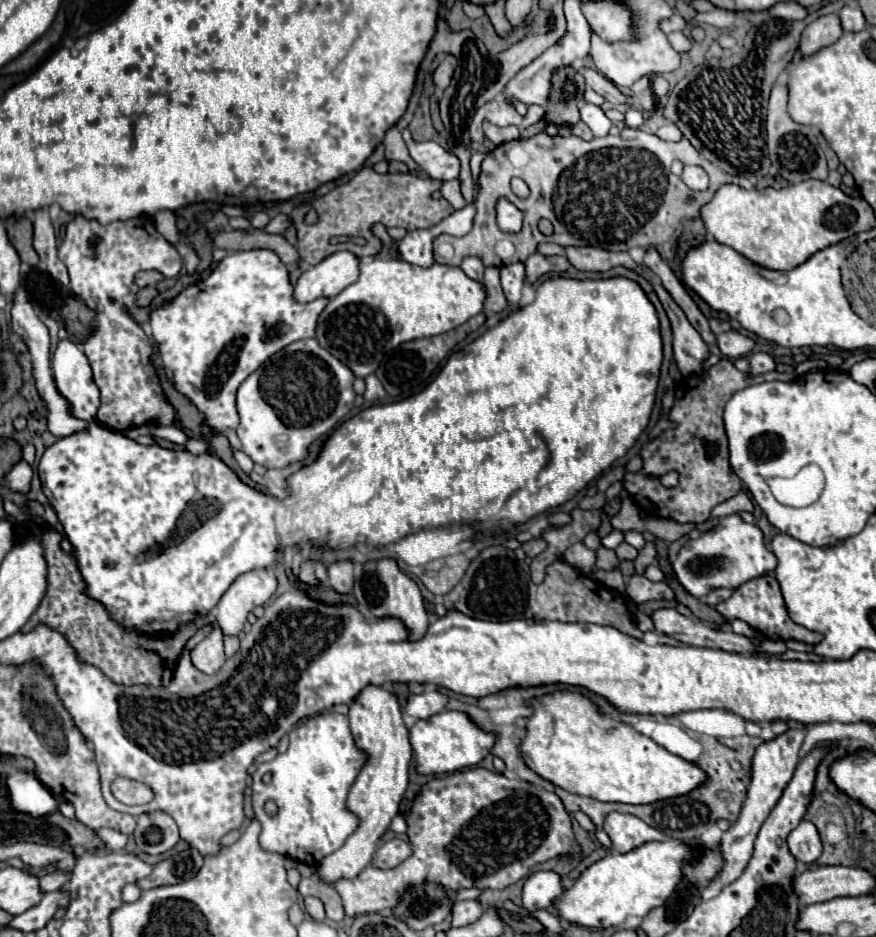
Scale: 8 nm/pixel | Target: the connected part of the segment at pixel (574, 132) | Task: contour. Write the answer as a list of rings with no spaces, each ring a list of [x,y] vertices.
[[[578,122],[576,126],[562,126],[562,128],[558,128],[558,136],[562,136],[562,138],[580,136],[582,140],[592,140],[592,138],[594,138],[592,130],[590,130],[584,122]]]

